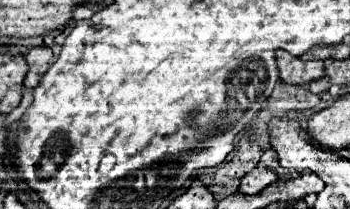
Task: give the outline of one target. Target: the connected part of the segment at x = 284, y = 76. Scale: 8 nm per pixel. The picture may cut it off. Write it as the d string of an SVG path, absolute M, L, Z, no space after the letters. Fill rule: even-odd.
M276 49L276 63L280 71L280 79L290 85L308 85L314 79L320 79L324 75L324 63L322 61L300 61L300 57L294 57L282 49Z

